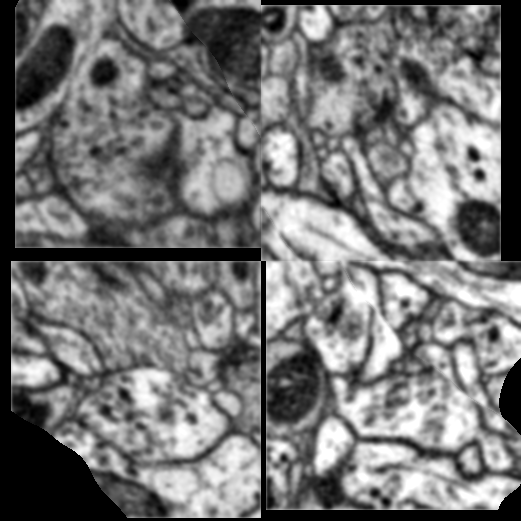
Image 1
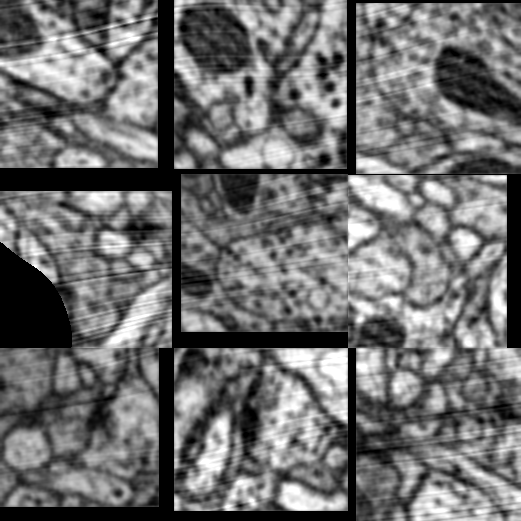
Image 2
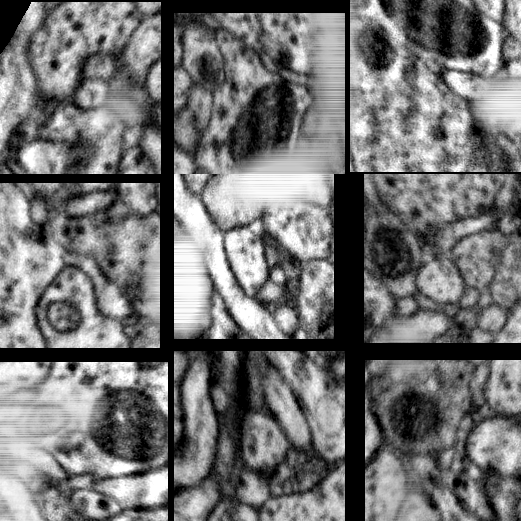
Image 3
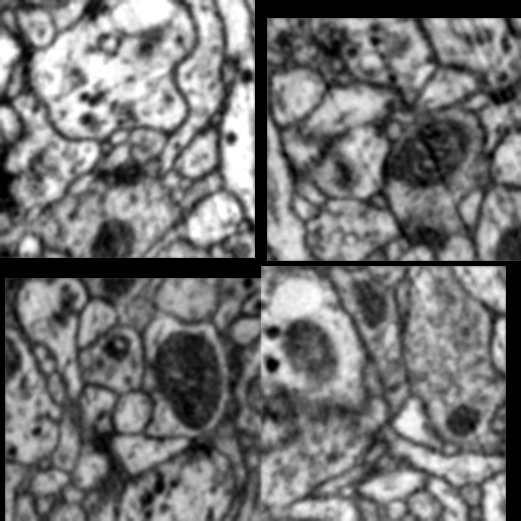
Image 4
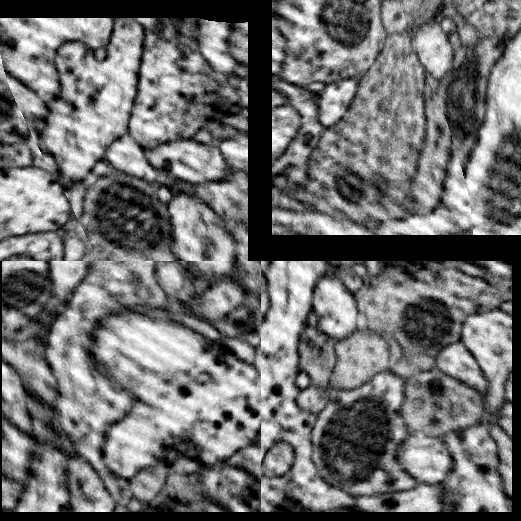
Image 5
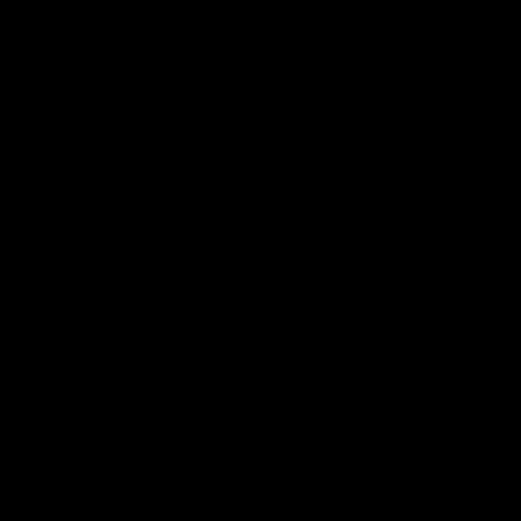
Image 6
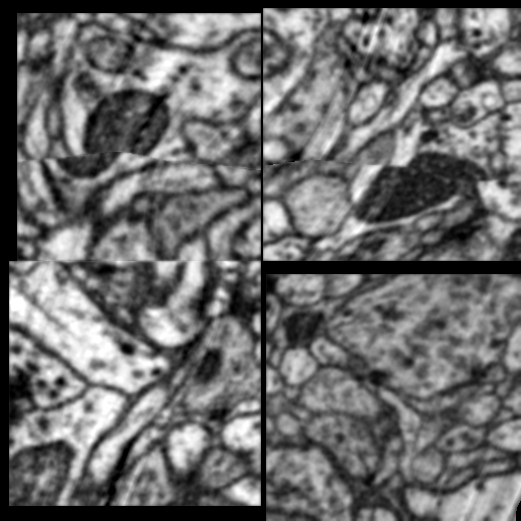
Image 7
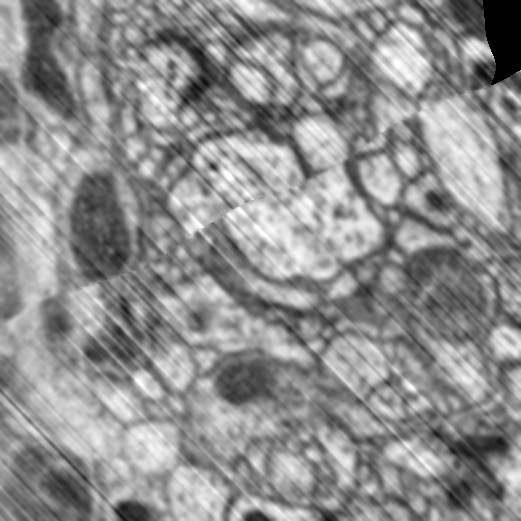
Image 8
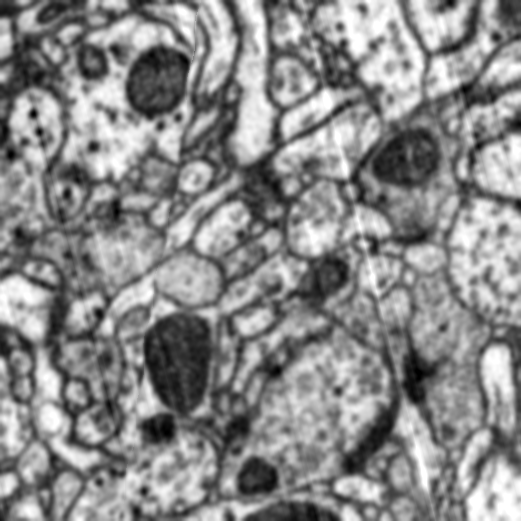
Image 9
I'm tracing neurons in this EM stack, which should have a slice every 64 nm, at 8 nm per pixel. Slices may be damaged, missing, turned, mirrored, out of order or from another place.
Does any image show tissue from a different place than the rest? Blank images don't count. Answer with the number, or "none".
8

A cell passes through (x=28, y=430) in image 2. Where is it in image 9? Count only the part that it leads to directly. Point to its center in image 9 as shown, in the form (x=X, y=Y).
(x=379, y=273)

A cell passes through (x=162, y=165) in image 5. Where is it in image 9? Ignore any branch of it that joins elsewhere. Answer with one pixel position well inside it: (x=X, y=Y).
(x=329, y=99)

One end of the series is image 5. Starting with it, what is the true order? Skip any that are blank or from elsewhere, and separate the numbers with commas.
5, 4, 1, 9, 3, 7, 2

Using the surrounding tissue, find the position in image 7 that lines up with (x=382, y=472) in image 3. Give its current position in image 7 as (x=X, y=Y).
(x=151, y=363)

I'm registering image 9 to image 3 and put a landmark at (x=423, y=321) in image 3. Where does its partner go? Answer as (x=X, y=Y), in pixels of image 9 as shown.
(x=376, y=230)

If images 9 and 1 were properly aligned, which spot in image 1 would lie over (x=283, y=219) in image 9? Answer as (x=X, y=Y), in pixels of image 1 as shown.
(x=278, y=252)

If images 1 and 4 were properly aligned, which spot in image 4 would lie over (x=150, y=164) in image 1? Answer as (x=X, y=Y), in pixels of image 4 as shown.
(x=328, y=371)

